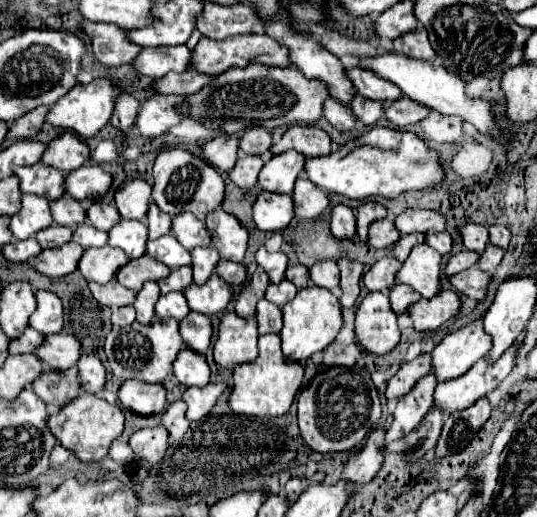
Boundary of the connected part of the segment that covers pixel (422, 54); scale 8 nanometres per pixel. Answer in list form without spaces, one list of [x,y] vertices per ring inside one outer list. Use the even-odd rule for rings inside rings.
[[[417,28],[415,32],[407,32],[407,36],[399,36],[399,40],[393,40],[393,50],[415,56],[419,60],[429,60],[435,56],[425,28]]]

